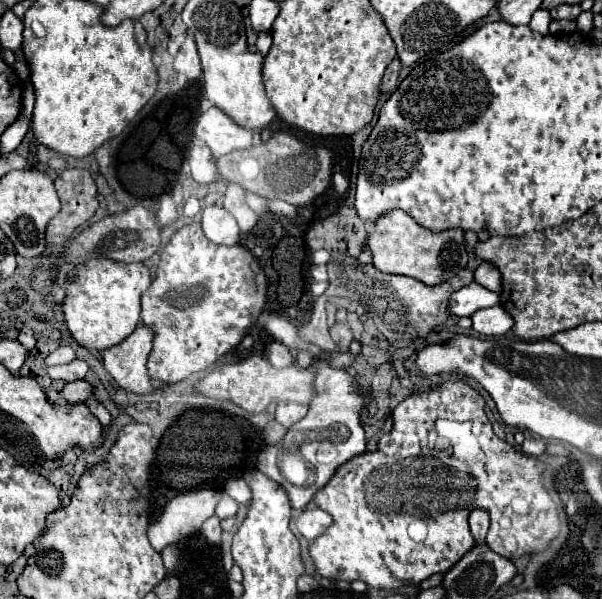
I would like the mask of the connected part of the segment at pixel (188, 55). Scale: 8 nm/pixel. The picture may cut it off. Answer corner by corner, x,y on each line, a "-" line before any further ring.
188,35
184,45
180,47
176,59
174,59
174,67
178,73
186,75
190,81
198,81
202,77
202,69
200,69
200,57
198,57
198,49
194,43
194,37

